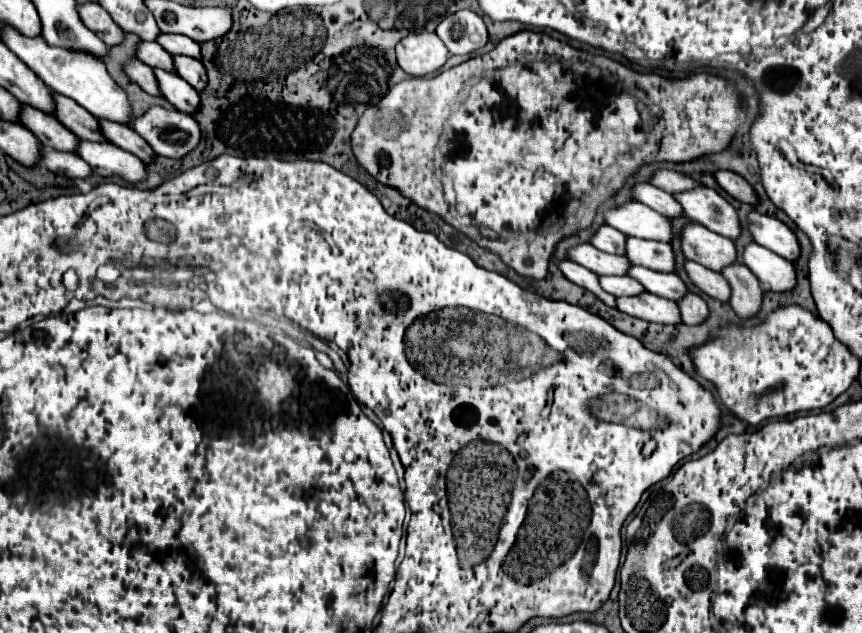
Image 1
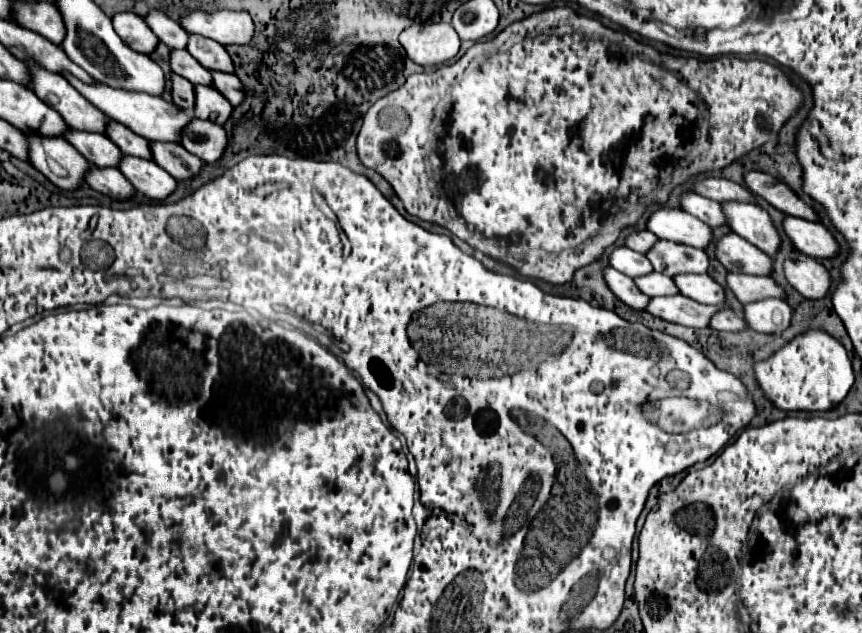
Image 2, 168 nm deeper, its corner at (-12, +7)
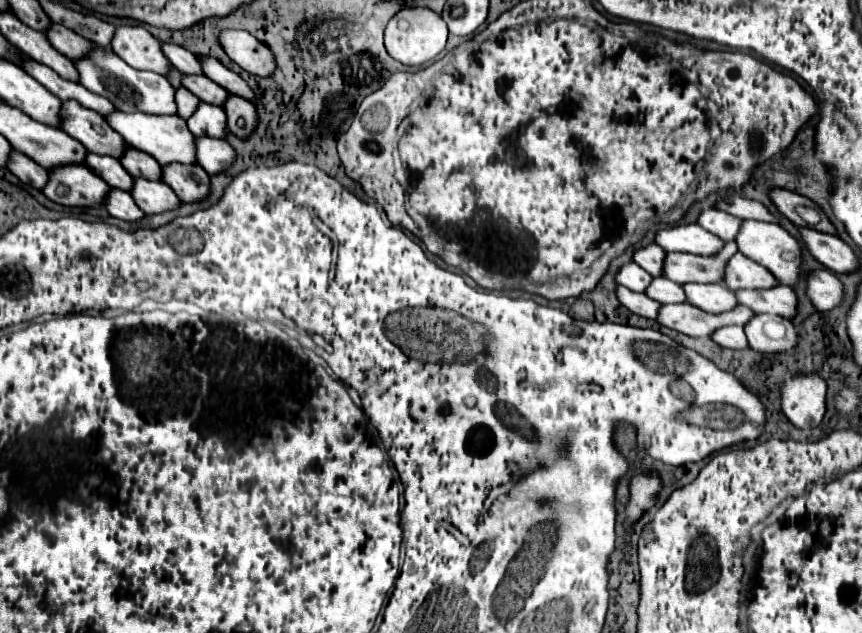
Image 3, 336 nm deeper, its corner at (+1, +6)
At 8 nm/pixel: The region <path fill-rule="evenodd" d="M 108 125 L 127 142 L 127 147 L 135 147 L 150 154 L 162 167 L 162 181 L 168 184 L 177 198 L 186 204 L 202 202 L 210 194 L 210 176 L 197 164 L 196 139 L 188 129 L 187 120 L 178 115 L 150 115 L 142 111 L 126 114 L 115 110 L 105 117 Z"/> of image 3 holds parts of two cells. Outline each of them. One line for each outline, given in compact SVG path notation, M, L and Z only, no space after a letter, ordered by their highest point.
M115 110L105 117L105 121L127 142L127 147L135 147L135 150L150 154L161 167L168 166L168 163L197 164L197 138L188 129L187 120L178 115L150 115L142 111L126 114Z
M168 163L161 173L162 181L186 204L202 202L210 194L210 176L199 164Z

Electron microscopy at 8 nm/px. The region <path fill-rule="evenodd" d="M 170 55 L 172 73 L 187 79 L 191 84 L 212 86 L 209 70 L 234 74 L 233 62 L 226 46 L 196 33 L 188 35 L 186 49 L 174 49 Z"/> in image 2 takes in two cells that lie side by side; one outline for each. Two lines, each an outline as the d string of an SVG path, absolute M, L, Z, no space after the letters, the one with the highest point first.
M190 33L186 50L205 69L234 74L231 56L227 53L226 46L221 46L221 43L196 33Z
M174 49L171 51L169 63L172 73L175 73L190 81L191 84L212 86L211 74L195 57L191 56L186 49Z

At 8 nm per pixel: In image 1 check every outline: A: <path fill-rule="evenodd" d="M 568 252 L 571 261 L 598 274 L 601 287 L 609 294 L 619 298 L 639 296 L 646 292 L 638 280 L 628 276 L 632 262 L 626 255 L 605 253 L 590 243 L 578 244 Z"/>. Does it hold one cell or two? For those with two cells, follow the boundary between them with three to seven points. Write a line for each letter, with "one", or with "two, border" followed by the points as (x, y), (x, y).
A: two, border (627, 275), (602, 275), (600, 277)

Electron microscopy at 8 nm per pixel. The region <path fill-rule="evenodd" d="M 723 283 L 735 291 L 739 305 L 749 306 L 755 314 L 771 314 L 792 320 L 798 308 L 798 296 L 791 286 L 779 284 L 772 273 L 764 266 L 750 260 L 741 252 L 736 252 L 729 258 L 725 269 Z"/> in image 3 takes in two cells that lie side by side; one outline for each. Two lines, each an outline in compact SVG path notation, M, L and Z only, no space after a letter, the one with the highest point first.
M736 252L729 258L723 283L734 291L767 290L779 284L774 275L764 266L750 260L741 252Z
M778 284L767 290L736 290L739 305L749 306L755 314L771 314L792 320L798 308L798 296L791 286Z

